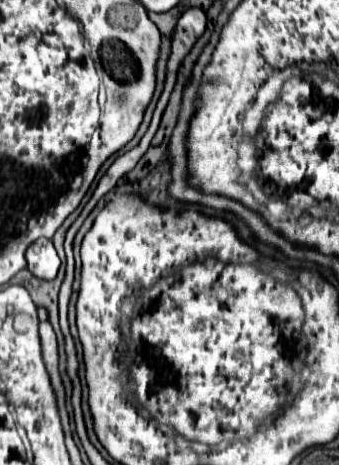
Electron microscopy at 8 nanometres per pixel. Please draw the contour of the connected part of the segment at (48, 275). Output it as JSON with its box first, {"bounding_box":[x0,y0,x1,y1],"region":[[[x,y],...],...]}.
{"bounding_box":[26,238,60,280],"region":[[[38,238],[32,242],[26,250],[26,260],[28,260],[28,270],[42,280],[54,280],[60,268],[60,258],[52,246],[50,240]]]}

